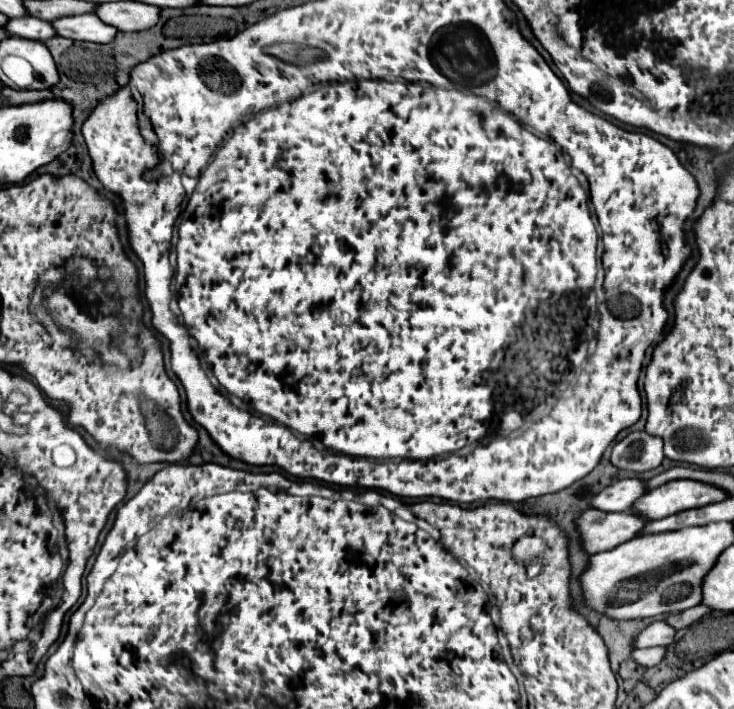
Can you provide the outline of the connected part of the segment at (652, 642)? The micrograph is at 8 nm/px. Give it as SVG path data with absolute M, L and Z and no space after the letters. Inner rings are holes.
M652 622L640 636L636 636L636 648L650 648L650 646L668 646L676 636L676 628L668 622Z

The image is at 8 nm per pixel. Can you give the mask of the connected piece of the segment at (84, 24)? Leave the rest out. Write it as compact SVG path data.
M80 14L80 16L68 16L54 20L52 26L56 26L56 32L70 40L82 40L82 42L98 42L98 44L110 44L116 38L116 28L100 22L96 14Z

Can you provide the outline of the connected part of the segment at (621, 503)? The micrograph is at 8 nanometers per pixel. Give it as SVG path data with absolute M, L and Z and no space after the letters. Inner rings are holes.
M640 478L614 480L598 496L594 496L592 506L604 512L626 512L632 510L634 502L648 492L646 482Z

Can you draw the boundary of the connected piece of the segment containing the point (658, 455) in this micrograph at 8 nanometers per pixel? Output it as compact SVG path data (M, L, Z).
M630 432L620 442L614 444L610 462L620 470L646 472L662 464L662 440L648 432Z

